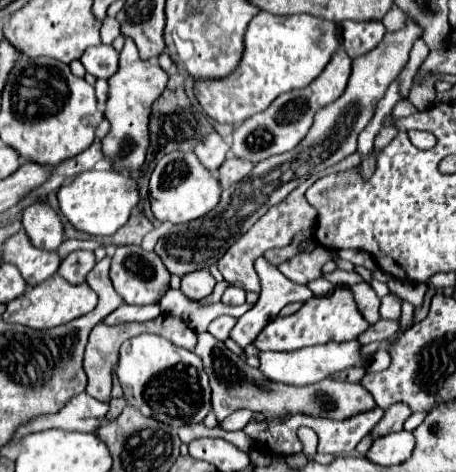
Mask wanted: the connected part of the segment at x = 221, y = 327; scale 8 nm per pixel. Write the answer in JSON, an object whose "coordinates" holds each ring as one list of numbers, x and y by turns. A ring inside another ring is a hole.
{"coordinates":[[223,315,223,317,217,317,215,321,211,321,211,325,209,325,209,329,207,329,207,331,209,331,215,339,225,341,225,339,229,337,229,333,231,333,231,329,233,329,233,325,235,325,235,323,237,323,237,319]]}

